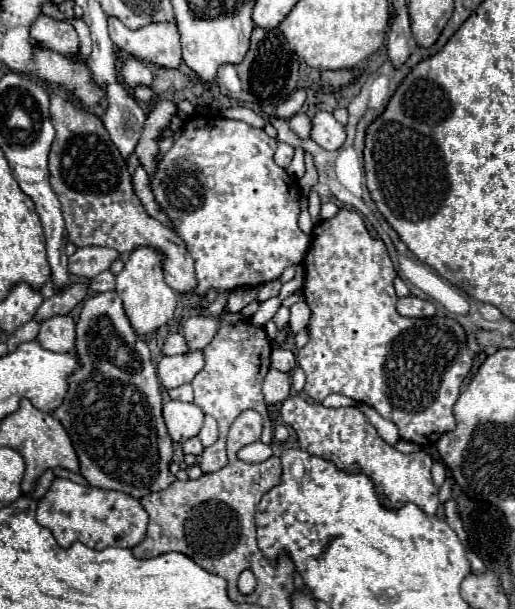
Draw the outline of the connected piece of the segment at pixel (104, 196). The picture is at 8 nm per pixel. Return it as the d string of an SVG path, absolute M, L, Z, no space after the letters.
M64 94L50 96L50 120L56 128L48 164L50 184L62 204L68 240L78 248L108 246L120 254L140 246L154 248L164 256L164 282L180 294L192 292L196 286L192 256L174 230L160 224L144 210L140 198L134 194L128 164L112 144L102 120Z

